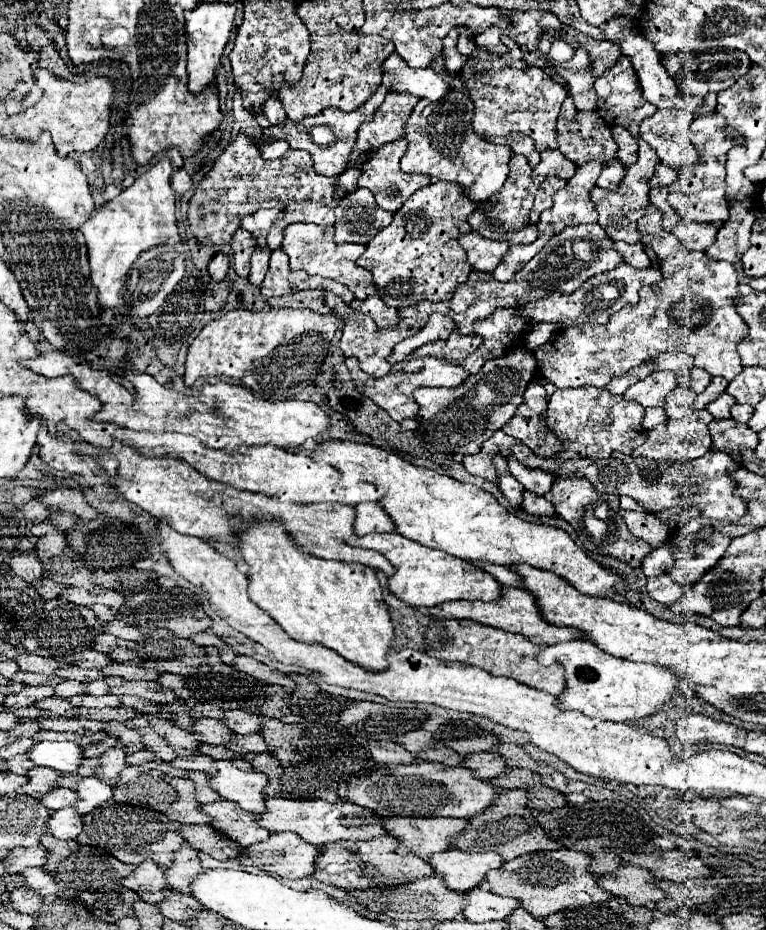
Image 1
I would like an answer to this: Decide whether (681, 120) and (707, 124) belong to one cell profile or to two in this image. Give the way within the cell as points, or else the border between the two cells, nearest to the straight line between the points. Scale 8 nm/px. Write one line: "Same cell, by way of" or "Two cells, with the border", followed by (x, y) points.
Two cells, with the border (693, 169), (697, 160), (700, 160), (696, 146), (693, 146), (692, 140), (689, 138), (690, 127), (694, 118)

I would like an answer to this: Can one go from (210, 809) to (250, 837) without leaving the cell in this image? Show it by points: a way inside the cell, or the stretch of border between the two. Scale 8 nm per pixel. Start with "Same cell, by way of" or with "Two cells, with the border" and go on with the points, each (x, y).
Same cell, by way of (240, 827)

